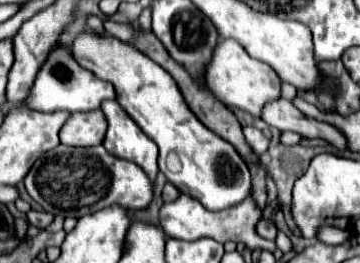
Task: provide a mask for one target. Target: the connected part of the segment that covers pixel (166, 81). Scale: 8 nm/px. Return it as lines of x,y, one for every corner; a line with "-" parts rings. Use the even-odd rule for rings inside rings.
81,32
73,40
71,48
73,56
77,56
77,64
115,86
121,108
159,146
159,170
179,192
199,198
199,202
213,212
235,206
251,194
251,174
245,160
241,160
233,144
209,132
209,128
205,128
197,116
189,112
175,80
159,64
135,46
107,34
-
169,152
177,154
181,162
179,172
167,170

